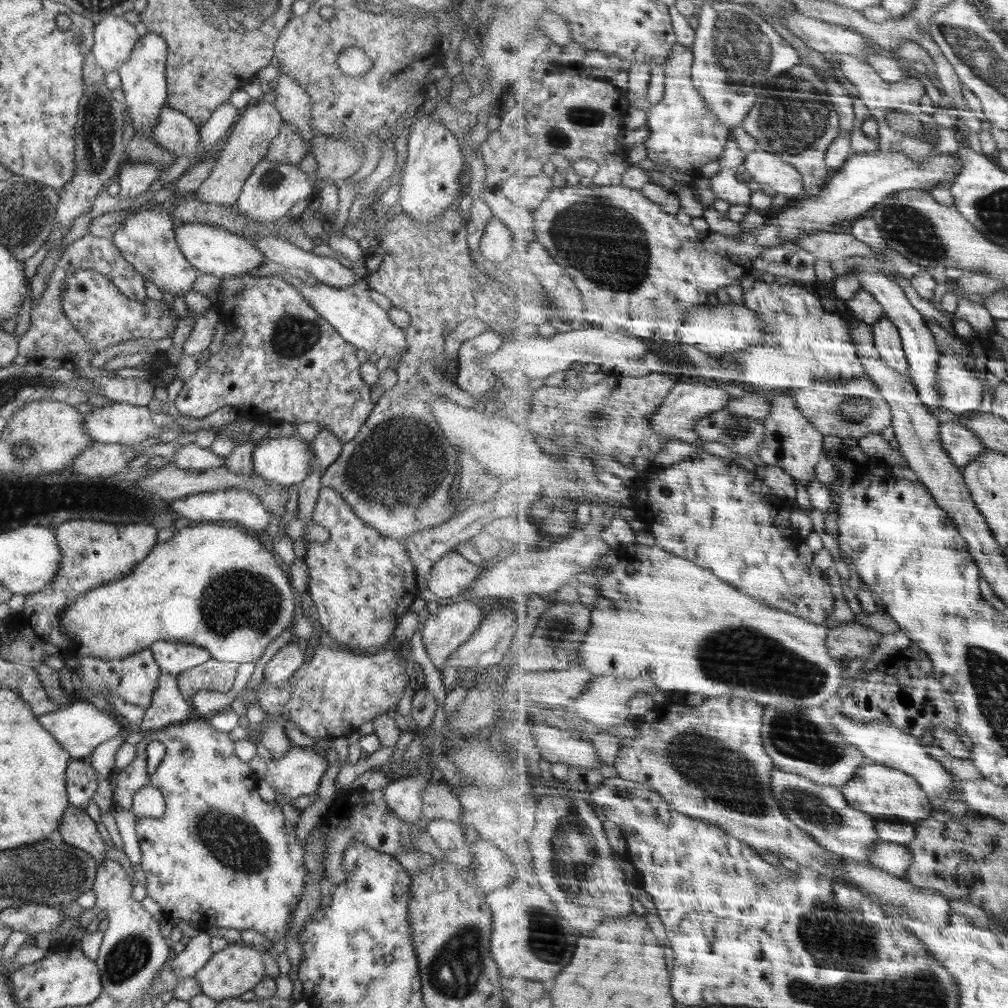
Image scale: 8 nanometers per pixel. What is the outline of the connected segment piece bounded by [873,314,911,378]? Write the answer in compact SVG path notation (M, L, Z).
M886 314L883 320L873 325L873 332L877 348L880 350L887 364L911 378L909 374L909 357L905 352L905 345L903 344L899 326Z

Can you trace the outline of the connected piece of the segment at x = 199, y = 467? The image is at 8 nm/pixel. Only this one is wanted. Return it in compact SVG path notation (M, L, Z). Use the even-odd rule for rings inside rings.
M191 443L184 444L184 446L180 446L176 450L171 464L181 469L204 472L222 467L224 465L224 457L218 457L209 449L200 448L198 444Z

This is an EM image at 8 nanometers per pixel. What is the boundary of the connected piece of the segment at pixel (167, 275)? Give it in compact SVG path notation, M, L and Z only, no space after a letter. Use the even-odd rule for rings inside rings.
M151 208L149 211L138 211L122 218L118 230L112 236L112 243L120 249L122 256L144 277L152 282L158 290L164 290L174 297L176 294L186 295L193 289L194 282L200 277L180 247L176 244L174 220L161 208Z

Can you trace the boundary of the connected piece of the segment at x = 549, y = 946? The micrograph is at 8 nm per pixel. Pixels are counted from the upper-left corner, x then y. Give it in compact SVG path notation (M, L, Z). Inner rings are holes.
M522 879L493 890L484 900L492 910L490 954L501 977L528 977L552 984L556 976L570 966L580 936L576 928L560 916L558 905L546 889L532 879Z

